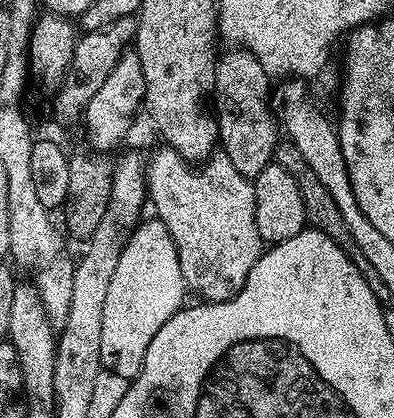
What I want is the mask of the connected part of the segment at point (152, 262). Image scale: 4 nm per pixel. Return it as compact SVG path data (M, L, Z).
M155 216L144 222L122 245L119 264L115 264L115 276L111 276L111 288L107 288L107 301L103 304L101 364L128 380L136 378L143 368L143 356L147 356L155 332L187 302L187 287L171 234Z

